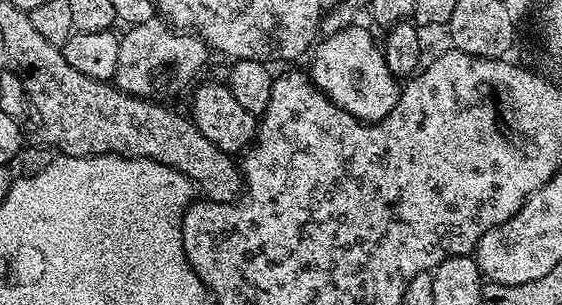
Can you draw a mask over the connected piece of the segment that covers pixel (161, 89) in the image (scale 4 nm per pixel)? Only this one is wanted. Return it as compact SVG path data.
M154 16L138 26L129 26L126 31L126 34L120 35L119 64L115 68L112 81L124 94L130 94L136 98L165 100L168 94L177 93L204 68L205 57L211 54L210 47L205 45L204 40L198 34L174 28L160 16Z

